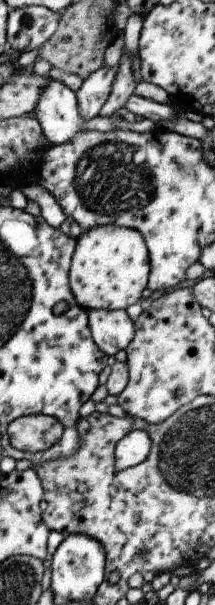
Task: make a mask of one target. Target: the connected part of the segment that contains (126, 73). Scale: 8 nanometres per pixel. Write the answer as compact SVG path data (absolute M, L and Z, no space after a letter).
M123 48L123 56L121 56L118 64L119 70L117 70L117 76L111 86L111 94L109 94L103 108L99 110L99 116L113 116L119 108L125 106L129 97L135 92L137 80L133 76L133 62L129 56L131 54L127 54Z

